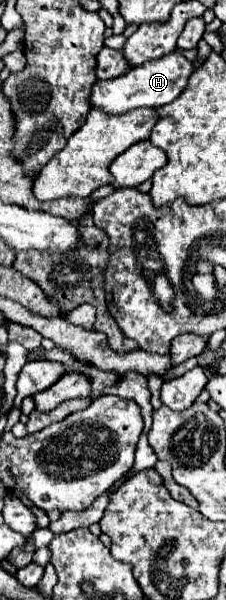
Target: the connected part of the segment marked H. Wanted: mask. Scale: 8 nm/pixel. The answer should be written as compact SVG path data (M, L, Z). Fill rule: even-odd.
M172 51L170 55L164 55L162 59L148 61L144 67L132 67L128 73L108 79L108 81L96 81L90 93L90 107L102 109L110 115L122 115L126 111L138 109L138 107L160 107L170 101L174 101L180 91L186 87L188 77L192 75L194 67L188 59L184 59L178 51Z

